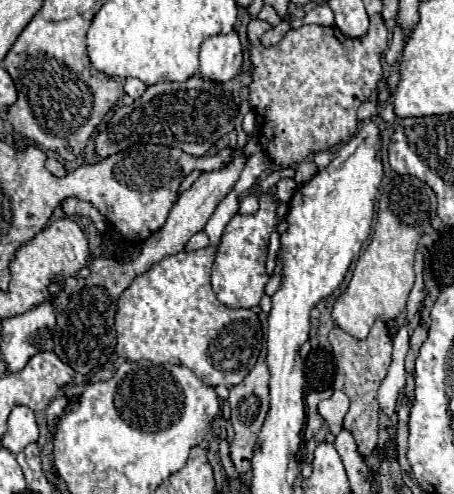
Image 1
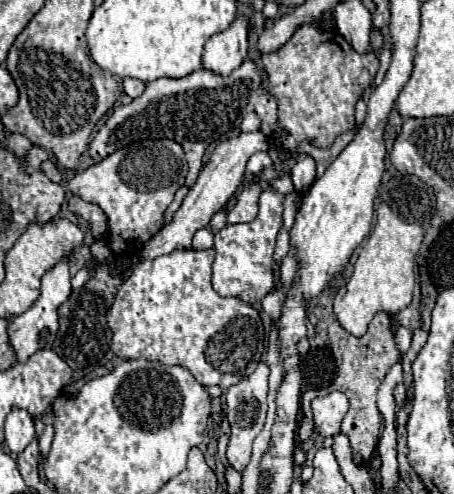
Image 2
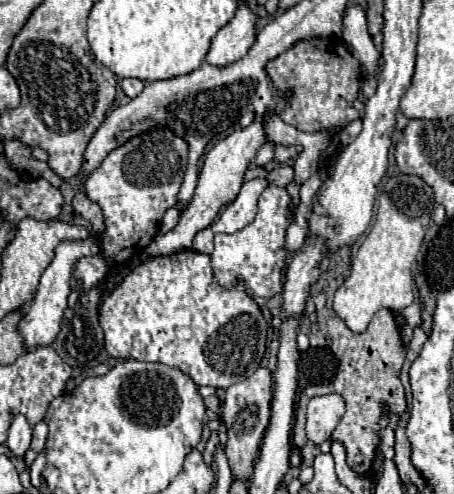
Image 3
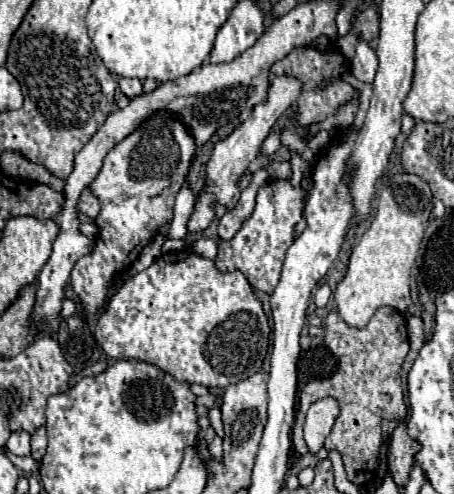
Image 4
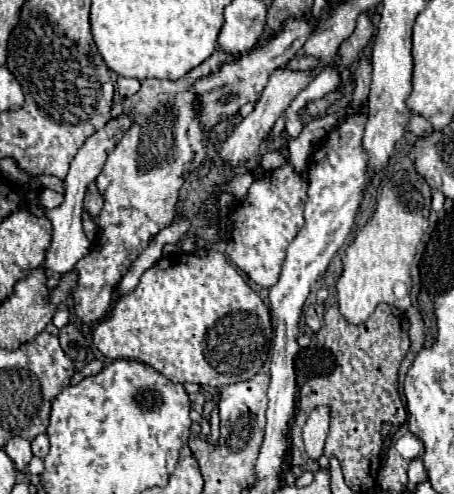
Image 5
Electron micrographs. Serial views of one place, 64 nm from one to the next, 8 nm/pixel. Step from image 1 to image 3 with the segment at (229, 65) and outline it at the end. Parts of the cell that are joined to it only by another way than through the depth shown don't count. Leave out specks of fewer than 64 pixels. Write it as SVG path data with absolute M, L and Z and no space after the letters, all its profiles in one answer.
M240 6L236 16L212 38L206 62L212 66L230 66L246 56L256 38L256 16L248 6Z

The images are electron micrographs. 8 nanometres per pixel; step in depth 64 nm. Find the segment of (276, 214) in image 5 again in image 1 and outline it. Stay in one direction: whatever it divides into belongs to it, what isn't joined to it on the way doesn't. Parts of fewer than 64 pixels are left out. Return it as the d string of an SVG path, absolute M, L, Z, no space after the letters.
M260 194L260 210L256 214L234 214L228 222L212 268L212 288L218 300L228 308L254 308L264 296L268 282L266 256L268 240L276 226L276 200L270 194Z

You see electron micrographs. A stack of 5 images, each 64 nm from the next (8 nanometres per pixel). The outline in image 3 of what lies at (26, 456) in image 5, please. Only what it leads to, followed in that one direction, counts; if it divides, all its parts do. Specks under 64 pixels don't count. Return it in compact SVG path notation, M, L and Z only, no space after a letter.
M14 414L8 428L8 440L6 440L10 452L14 456L24 456L24 452L30 448L30 438L32 438L32 428L28 420L22 414Z

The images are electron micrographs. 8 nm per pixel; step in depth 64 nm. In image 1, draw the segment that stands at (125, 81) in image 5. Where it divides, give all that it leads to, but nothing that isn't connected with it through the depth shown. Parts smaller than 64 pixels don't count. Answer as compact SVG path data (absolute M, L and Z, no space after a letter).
M126 78L126 82L124 82L124 92L126 92L128 96L132 96L132 98L136 100L136 98L140 98L140 96L144 94L144 90L146 90L146 84L144 84L144 82L140 82L138 78Z

